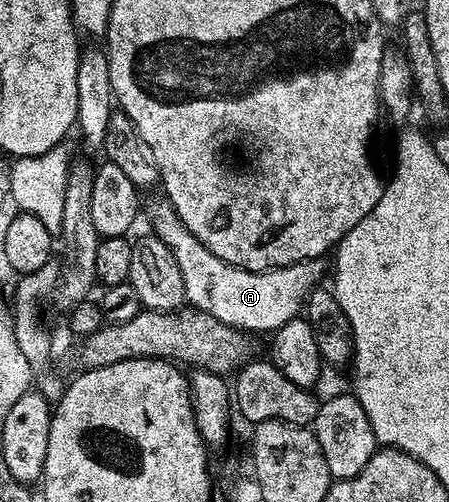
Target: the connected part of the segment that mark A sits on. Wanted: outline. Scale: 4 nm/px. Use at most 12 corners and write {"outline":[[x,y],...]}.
{"outline":[[164,194],[144,212],[186,300],[247,334],[303,311],[328,264],[269,272],[225,264]]}

